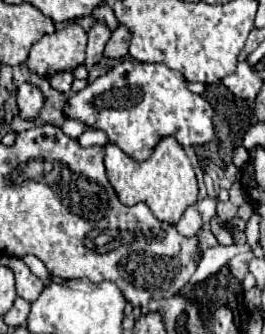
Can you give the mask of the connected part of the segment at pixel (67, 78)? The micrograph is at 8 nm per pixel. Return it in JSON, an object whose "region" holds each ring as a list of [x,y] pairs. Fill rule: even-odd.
{"region":[[[55,73],[51,79],[49,79],[51,87],[61,91],[61,93],[71,93],[71,83],[73,83],[73,75],[71,73]]]}

